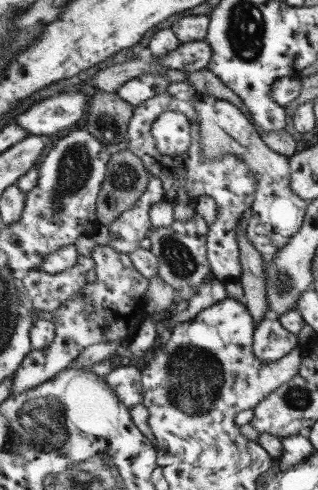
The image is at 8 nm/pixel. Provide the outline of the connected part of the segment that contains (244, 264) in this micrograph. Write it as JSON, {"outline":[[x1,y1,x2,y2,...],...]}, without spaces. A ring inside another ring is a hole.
{"outline":[[238,235,235,239,241,267,241,274,237,280,243,289,242,301,251,312,254,323,260,324,262,319,270,316,264,288,264,263,261,254,250,245,246,235]]}

